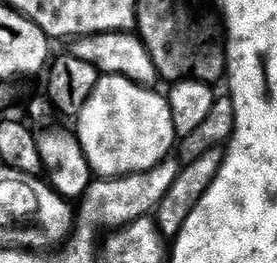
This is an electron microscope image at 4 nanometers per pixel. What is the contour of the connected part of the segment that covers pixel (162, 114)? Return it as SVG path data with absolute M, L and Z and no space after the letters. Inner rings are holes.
M107 74L99 77L96 88L92 88L92 96L84 104L84 108L76 119L76 137L86 164L98 178L123 178L136 172L151 170L157 162L163 162L171 157L176 146L176 135L172 124L172 110L165 97L158 95L154 88L137 86L134 82L122 76Z

